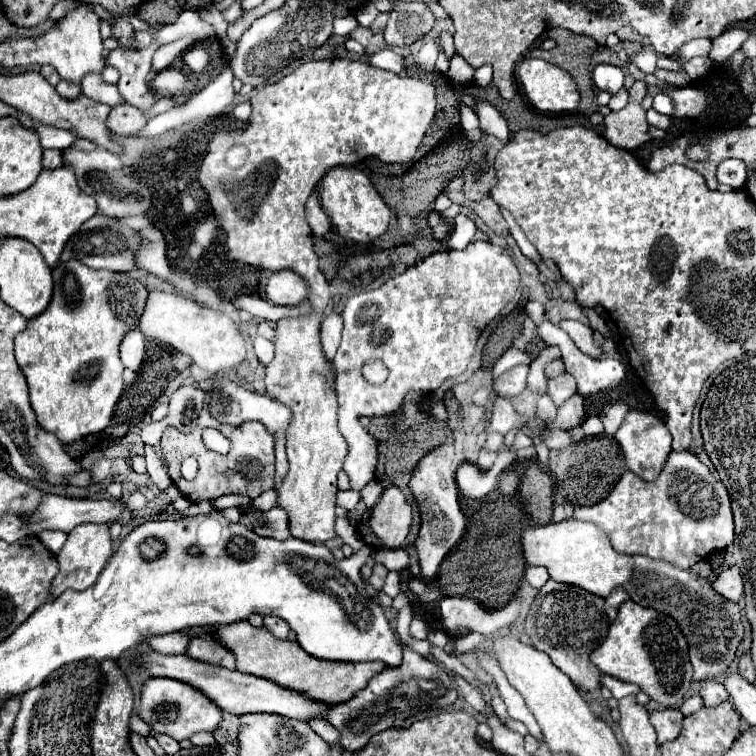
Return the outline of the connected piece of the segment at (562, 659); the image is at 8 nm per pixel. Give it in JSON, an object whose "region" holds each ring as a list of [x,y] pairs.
{"region":[[[549,579],[537,593],[525,621],[525,633],[531,645],[551,657],[551,661],[571,677],[575,685],[587,691],[601,689],[601,671],[591,663],[591,653],[605,641],[609,633],[609,617],[603,611],[603,599],[579,589],[575,585],[565,585]]]}

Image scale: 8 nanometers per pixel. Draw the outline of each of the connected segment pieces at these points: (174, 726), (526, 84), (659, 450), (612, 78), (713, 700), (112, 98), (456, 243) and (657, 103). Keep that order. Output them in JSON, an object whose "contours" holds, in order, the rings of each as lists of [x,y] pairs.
{"contours":[[[[151,677],[141,691],[139,717],[149,723],[157,733],[169,735],[175,741],[183,741],[201,731],[213,733],[223,721],[223,711],[217,705],[211,705],[211,701],[207,701],[207,697],[199,693],[199,689],[191,689],[191,685],[183,685],[183,681]]],[[[525,59],[519,64],[517,77],[529,103],[545,113],[575,111],[579,105],[579,91],[573,77],[543,59]]],[[[629,411],[625,415],[621,427],[617,429],[615,439],[623,449],[627,469],[645,481],[653,481],[659,475],[667,455],[671,453],[671,433],[669,433],[667,425],[657,415],[647,413],[647,411]]],[[[597,65],[593,69],[593,83],[597,85],[597,89],[601,91],[609,91],[609,93],[617,93],[623,88],[625,75],[619,67],[615,65]]],[[[707,679],[707,681],[701,683],[699,695],[703,697],[703,701],[705,701],[707,707],[719,705],[719,703],[723,703],[725,699],[729,699],[729,693],[723,689],[723,685],[717,683],[717,681],[711,681],[711,679]]],[[[89,73],[85,79],[83,79],[83,93],[87,97],[91,97],[93,101],[97,103],[105,103],[109,107],[115,107],[115,105],[121,105],[125,103],[117,85],[107,85],[101,75],[95,75],[95,73]]],[[[457,215],[457,219],[453,221],[453,229],[445,239],[445,245],[447,249],[463,249],[467,243],[473,241],[473,235],[475,235],[475,223],[467,215]]],[[[655,95],[653,97],[652,108],[657,111],[657,113],[663,113],[663,115],[673,115],[673,103],[671,103],[671,99],[667,97],[667,95]]]]}

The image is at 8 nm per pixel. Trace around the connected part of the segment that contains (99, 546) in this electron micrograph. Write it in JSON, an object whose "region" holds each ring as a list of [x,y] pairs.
{"region":[[[87,523],[87,525],[77,525],[69,535],[63,545],[63,549],[57,555],[59,561],[59,573],[53,579],[51,593],[53,597],[61,595],[65,589],[75,589],[83,591],[91,587],[99,575],[99,571],[105,567],[107,559],[113,555],[113,545],[109,537],[109,525],[97,525],[97,523]]]}

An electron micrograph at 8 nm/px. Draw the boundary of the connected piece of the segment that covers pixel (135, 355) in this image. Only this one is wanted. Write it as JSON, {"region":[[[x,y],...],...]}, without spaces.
{"region":[[[139,329],[135,331],[129,331],[123,339],[123,345],[121,345],[121,361],[127,369],[131,371],[139,371],[141,363],[143,363],[143,357],[145,357],[145,339],[143,339],[143,333]]]}

